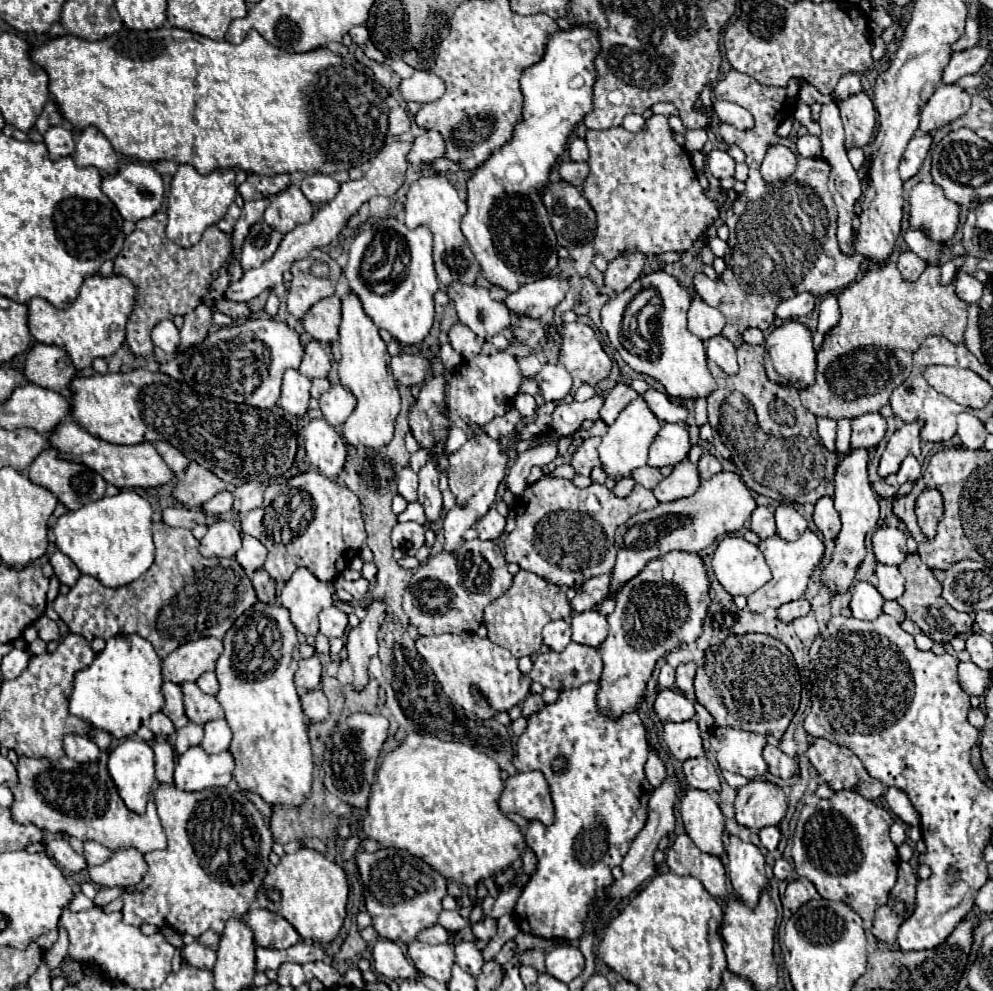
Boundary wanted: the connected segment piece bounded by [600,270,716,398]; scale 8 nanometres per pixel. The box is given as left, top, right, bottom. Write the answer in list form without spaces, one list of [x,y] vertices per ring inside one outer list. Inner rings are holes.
[[[650,270],[650,272],[644,272],[638,280],[634,280],[634,284],[630,284],[630,288],[626,288],[626,292],[620,292],[620,294],[616,294],[614,300],[608,300],[602,308],[602,314],[600,314],[602,328],[606,330],[612,346],[620,352],[622,360],[632,370],[658,380],[672,398],[698,398],[698,396],[706,398],[716,388],[716,382],[706,366],[704,342],[698,340],[698,336],[694,336],[688,330],[686,312],[688,312],[690,302],[692,302],[690,292],[678,278],[674,278],[672,274],[668,274],[664,270]],[[644,288],[654,288],[662,298],[660,338],[652,338],[652,342],[648,342],[648,348],[638,348],[630,340],[622,340],[620,324],[622,324],[624,306],[628,306],[628,302]]]

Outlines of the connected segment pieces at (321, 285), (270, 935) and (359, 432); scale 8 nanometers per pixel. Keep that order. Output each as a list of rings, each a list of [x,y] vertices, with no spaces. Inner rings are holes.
[[[314,250],[308,258],[296,260],[292,264],[290,272],[292,272],[292,282],[290,282],[290,290],[288,290],[288,312],[292,316],[296,316],[298,320],[310,310],[312,304],[316,304],[322,298],[328,298],[336,292],[336,284],[338,284],[338,278],[342,274],[342,270],[338,272],[336,260],[332,260],[322,250]],[[314,260],[324,260],[330,266],[332,272],[330,272],[328,280],[314,278],[310,274],[310,266]]]
[[[264,908],[250,910],[246,924],[252,928],[254,942],[260,948],[290,948],[300,940],[298,932],[286,918]]]
[[[354,292],[342,296],[342,324],[340,324],[340,366],[338,376],[340,384],[354,392],[358,398],[356,410],[344,422],[344,438],[354,446],[370,446],[380,448],[392,440],[394,420],[400,412],[400,394],[396,388],[396,380],[390,372],[390,354],[386,350],[386,342],[380,336],[378,326],[366,316],[362,302]]]

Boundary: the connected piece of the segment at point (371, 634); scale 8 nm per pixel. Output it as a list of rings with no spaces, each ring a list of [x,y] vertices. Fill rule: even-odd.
[[[374,600],[366,608],[366,618],[350,630],[346,638],[348,662],[354,668],[354,686],[362,690],[368,682],[368,662],[378,652],[378,632],[386,620],[386,604],[382,600]]]

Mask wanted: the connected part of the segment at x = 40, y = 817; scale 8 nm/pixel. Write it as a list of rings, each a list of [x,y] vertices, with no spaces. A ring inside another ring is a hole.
[[[18,756],[18,784],[12,786],[14,802],[10,806],[12,820],[18,824],[34,824],[52,834],[66,834],[78,840],[94,840],[108,850],[136,848],[142,854],[166,848],[166,836],[160,826],[156,806],[150,800],[144,814],[126,808],[118,796],[114,780],[102,760],[78,764],[68,756],[58,760]]]

